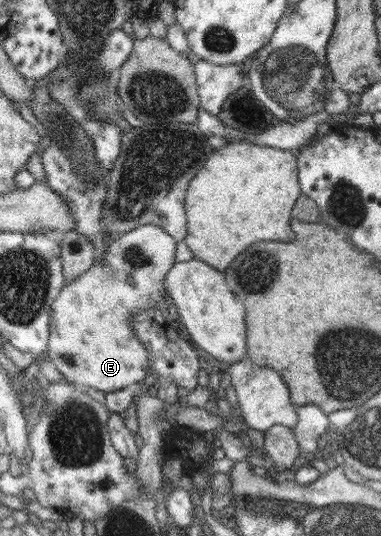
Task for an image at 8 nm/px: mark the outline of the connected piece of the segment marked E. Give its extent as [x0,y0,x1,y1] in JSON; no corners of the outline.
[46,224,176,393]

